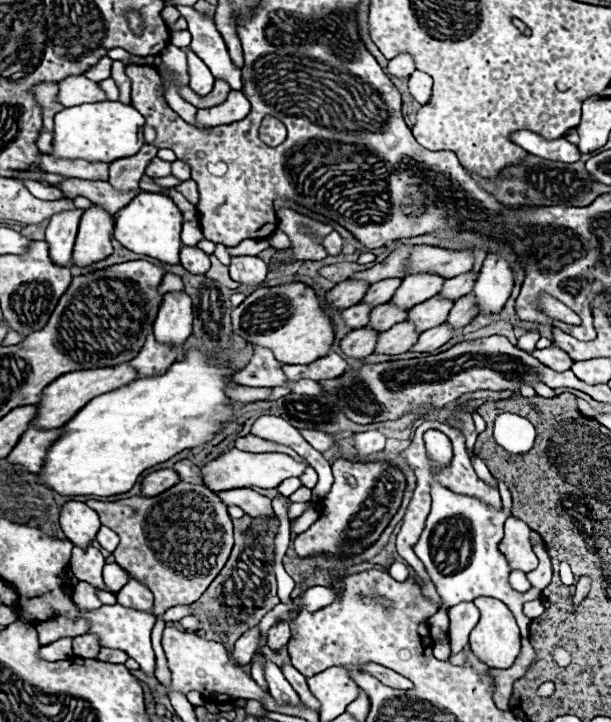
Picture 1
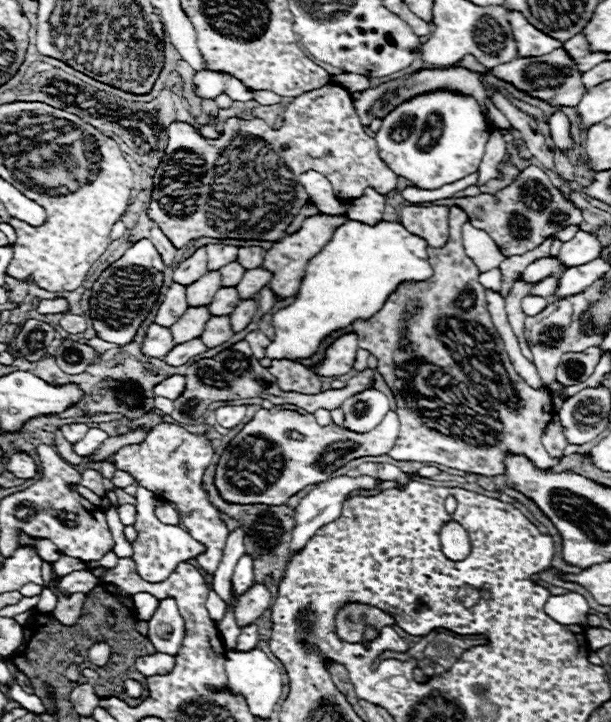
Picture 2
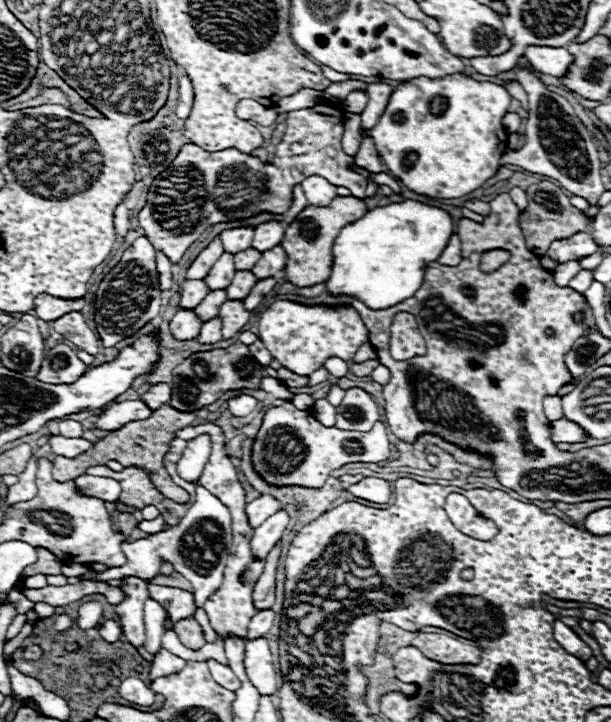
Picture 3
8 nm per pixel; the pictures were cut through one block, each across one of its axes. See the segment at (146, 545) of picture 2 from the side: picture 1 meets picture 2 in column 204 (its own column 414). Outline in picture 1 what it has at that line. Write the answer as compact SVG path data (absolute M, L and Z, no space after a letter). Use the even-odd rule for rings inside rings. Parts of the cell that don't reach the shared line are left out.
M440 484L432 486L432 512L428 514L426 528L414 546L414 552L424 562L432 582L442 596L446 606L460 602L472 602L478 596L498 598L510 606L520 629L522 638L529 638L531 620L522 611L524 602L540 598L541 592L531 588L527 594L516 594L508 584L508 562L500 554L498 544L502 540L502 526L506 520L504 508L484 504L480 498L454 494Z

